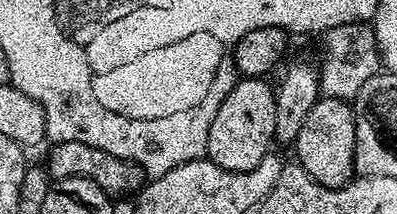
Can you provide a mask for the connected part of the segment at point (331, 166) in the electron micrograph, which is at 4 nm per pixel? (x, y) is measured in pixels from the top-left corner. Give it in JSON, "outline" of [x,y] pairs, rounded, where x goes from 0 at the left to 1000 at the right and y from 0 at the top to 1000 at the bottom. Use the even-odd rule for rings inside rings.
{"outline":[[[809,449],[806,467],[781,500],[761,593],[741,664],[743,748],[781,818],[824,883],[856,883],[889,841],[897,785],[897,579],[879,477],[846,453]]]}

